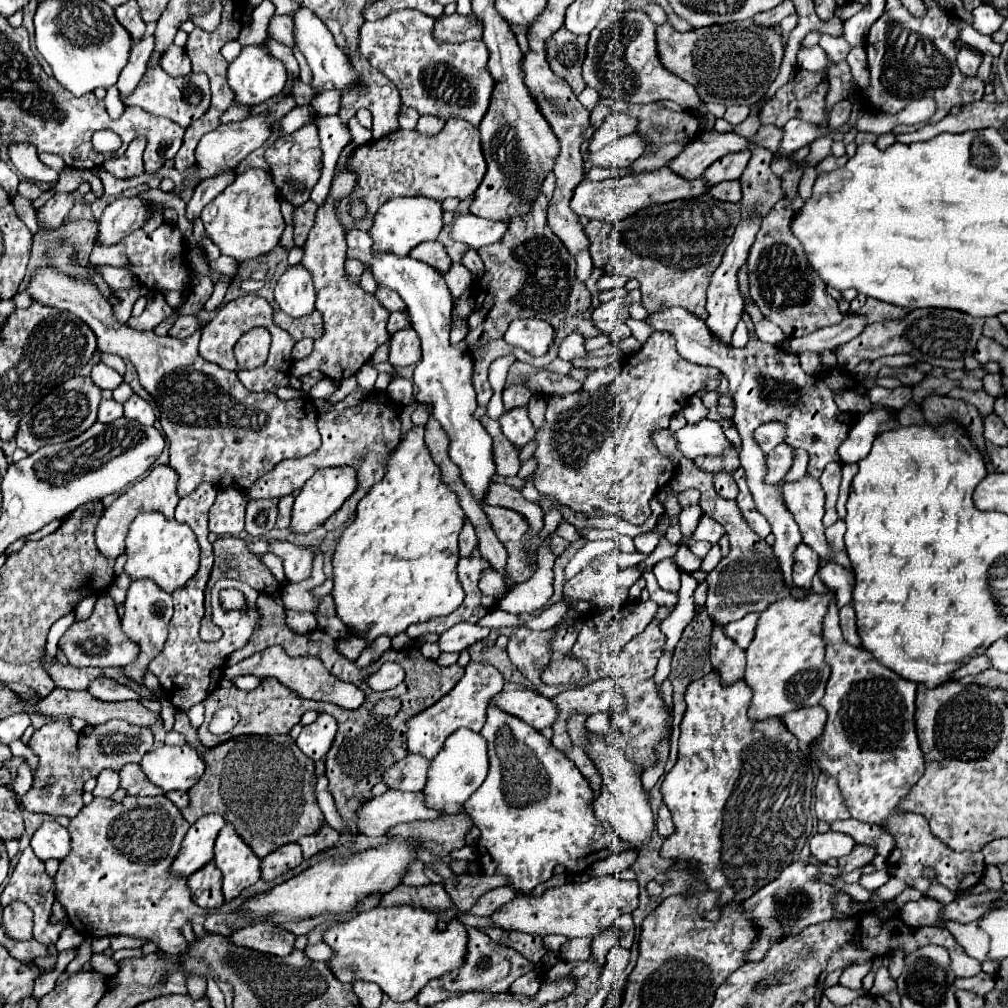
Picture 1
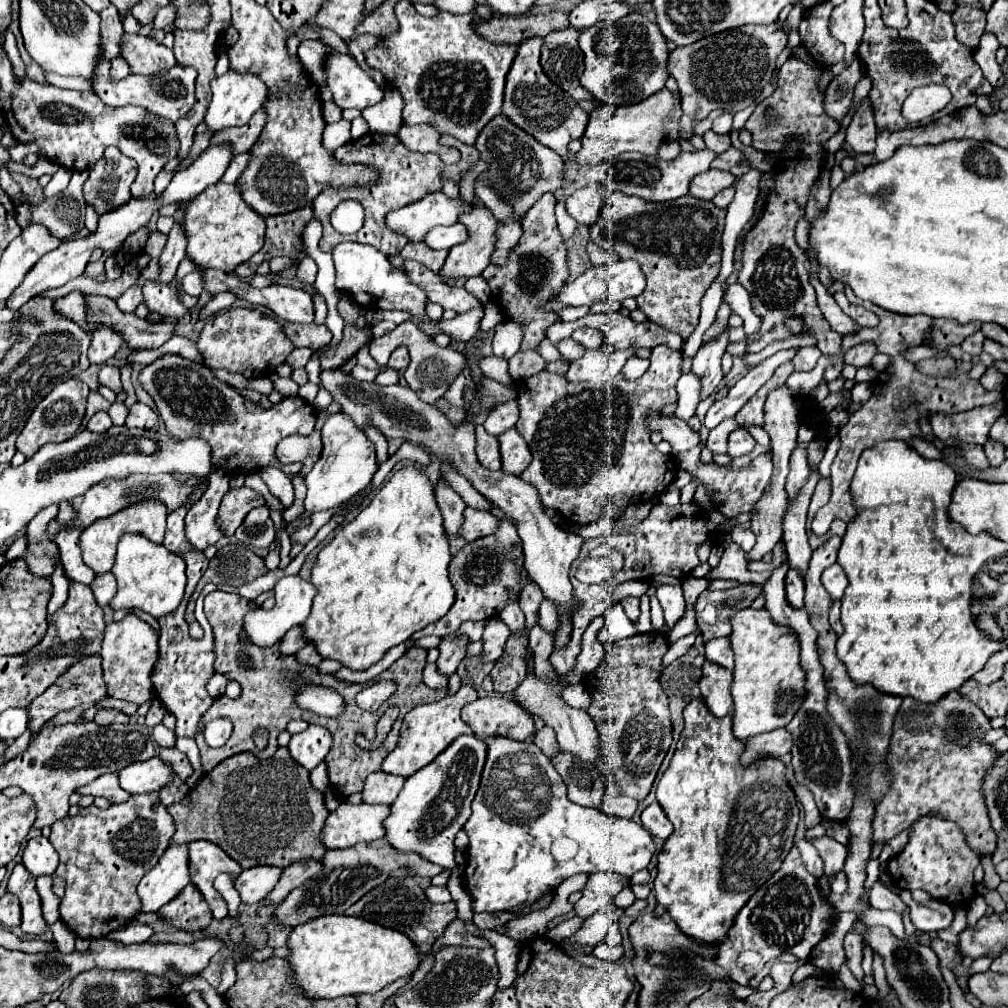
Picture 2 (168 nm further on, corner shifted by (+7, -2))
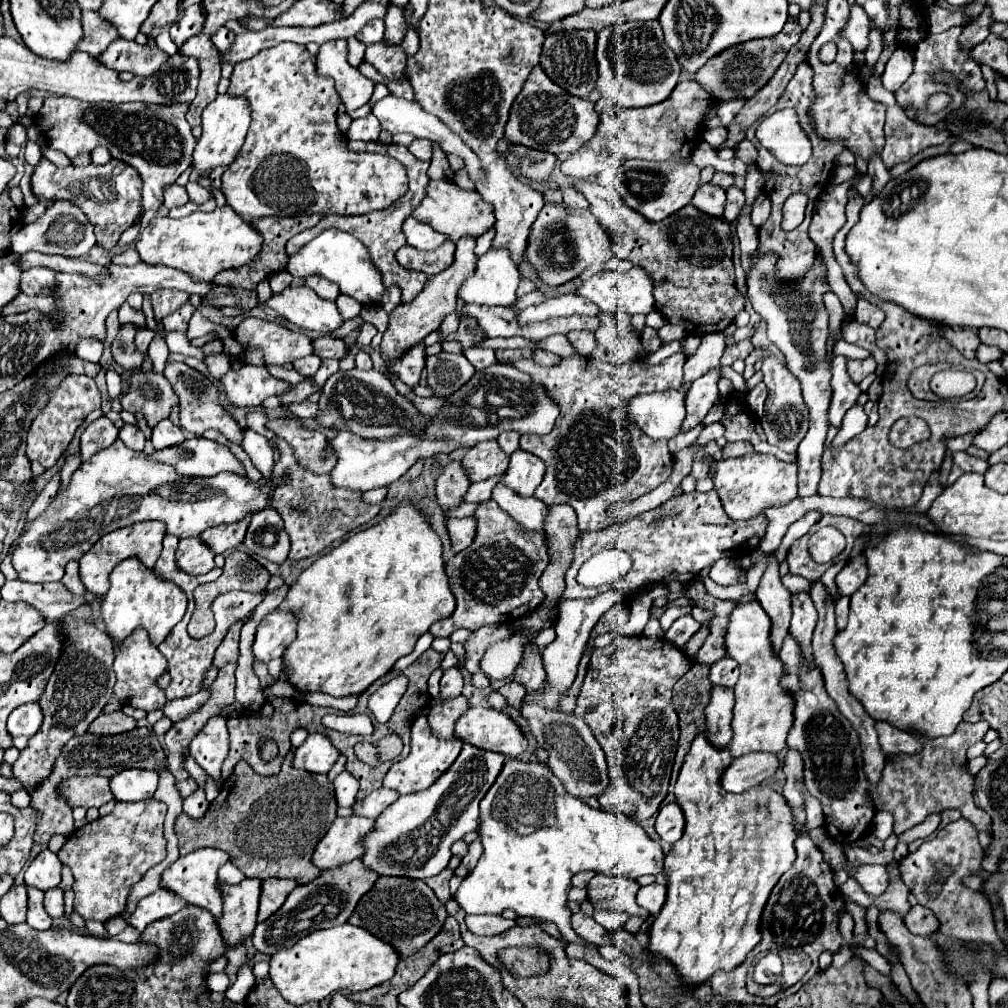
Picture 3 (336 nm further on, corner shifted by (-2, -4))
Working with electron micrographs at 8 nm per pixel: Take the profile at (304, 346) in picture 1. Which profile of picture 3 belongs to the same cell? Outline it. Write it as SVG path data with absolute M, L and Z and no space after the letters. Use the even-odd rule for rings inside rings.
M312 355L312 357L304 357L304 359L296 361L296 363L294 363L294 369L296 369L302 377L312 377L312 375L320 369L320 363L322 363L322 359L316 357L316 355Z

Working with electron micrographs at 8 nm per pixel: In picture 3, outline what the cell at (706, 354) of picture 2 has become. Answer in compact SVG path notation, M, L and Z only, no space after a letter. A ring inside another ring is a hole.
M712 369L704 377L700 377L692 383L692 387L686 395L686 419L682 425L684 433L694 429L698 423L702 423L706 413L712 409L712 405L718 397L718 381L720 381L720 373L716 369Z

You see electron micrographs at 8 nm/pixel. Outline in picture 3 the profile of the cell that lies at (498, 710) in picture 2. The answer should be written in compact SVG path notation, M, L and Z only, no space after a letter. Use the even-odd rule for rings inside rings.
M492 707L468 709L454 725L456 735L484 751L496 751L510 759L526 751L528 741L518 725L504 713Z

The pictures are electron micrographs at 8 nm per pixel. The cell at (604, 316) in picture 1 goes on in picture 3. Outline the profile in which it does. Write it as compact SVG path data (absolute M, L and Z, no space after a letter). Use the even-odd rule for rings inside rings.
M570 331L570 333L566 333L566 337L572 343L572 347L584 357L588 357L596 347L594 335L590 331Z

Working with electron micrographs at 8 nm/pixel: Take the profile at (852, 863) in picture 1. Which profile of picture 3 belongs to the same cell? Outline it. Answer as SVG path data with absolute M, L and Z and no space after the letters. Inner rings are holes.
M962 721L956 731L948 737L940 739L924 739L916 735L924 743L924 751L912 757L898 755L894 761L888 761L882 779L876 787L872 787L870 795L876 803L878 811L890 811L894 815L894 831L896 835L912 829L914 825L922 823L930 813L942 813L946 809L958 809L964 819L968 819L978 831L992 831L990 817L982 809L976 807L972 799L974 789L974 777L968 773L968 761L966 761L966 749L978 741L988 731L988 723L966 723Z

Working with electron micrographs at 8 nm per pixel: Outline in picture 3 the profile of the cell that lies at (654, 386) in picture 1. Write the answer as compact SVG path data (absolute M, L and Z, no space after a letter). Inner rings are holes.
M684 353L670 355L658 365L646 365L638 359L614 369L610 363L582 355L562 357L560 363L552 367L542 367L532 359L512 361L520 371L532 373L560 405L560 417L552 433L544 437L520 437L520 449L546 463L544 481L536 489L538 499L546 501L546 505L572 505L578 515L578 529L598 531L614 523L608 513L610 505L634 501L662 485L672 473L672 455L666 441L644 437L644 433L624 417L624 405L628 405L628 397L636 393L678 389L685 362Z

